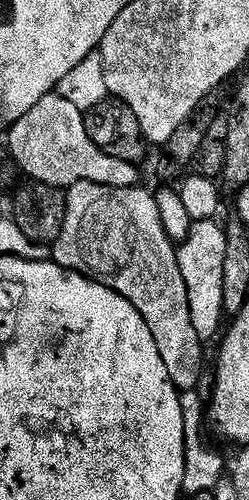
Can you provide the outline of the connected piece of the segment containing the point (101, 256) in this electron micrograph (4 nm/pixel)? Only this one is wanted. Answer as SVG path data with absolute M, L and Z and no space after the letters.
M80 181L74 185L70 185L65 193L65 222L63 223L63 231L59 235L59 239L53 242L51 246L52 260L62 265L65 269L74 269L75 272L81 273L83 279L89 280L92 285L101 285L101 289L109 289L109 293L113 293L113 297L121 297L121 301L125 301L125 305L130 305L138 315L143 315L144 322L151 330L151 335L155 338L155 345L162 356L163 363L166 364L167 375L178 389L178 392L196 390L203 373L203 349L204 342L199 339L198 331L192 326L190 295L187 294L187 283L183 283L183 271L179 271L179 263L177 262L178 246L167 235L167 231L163 231L163 219L159 219L159 207L157 206L156 196L137 186L135 188L111 188L103 187L99 183L87 183Z

